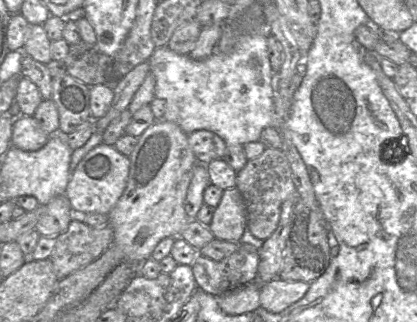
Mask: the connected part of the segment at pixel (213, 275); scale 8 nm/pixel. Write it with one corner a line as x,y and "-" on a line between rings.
240,243
236,252
221,261
198,254
191,265
197,289
215,297
254,283
260,261
259,249

